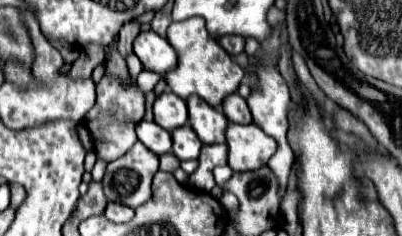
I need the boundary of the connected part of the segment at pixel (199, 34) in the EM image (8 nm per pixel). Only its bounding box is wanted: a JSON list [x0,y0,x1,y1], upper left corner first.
[165,17,245,107]

